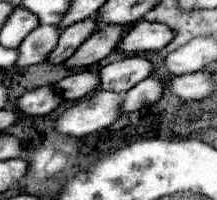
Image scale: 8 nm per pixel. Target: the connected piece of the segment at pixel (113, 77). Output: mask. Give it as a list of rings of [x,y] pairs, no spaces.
[[[125,56],[101,70],[101,90],[127,92],[137,82],[145,80],[155,70],[155,64],[141,56]]]

